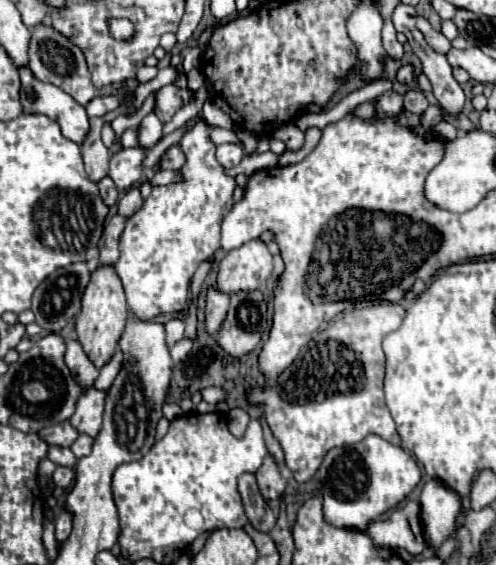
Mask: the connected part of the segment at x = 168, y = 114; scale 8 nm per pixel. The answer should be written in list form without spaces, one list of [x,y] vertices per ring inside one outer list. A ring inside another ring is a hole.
[[[166,85],[156,93],[156,107],[154,113],[162,123],[168,123],[178,109],[182,109],[186,103],[194,99],[194,93],[188,87],[178,85]]]

